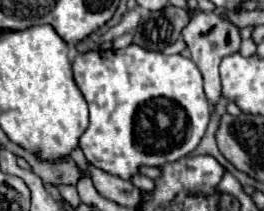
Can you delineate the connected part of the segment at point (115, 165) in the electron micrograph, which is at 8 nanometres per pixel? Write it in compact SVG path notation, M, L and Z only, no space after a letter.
M139 46L121 50L99 50L79 56L73 64L77 88L89 106L89 128L81 136L81 150L95 168L131 180L141 166L163 166L189 156L201 142L209 126L209 104L203 94L203 76L199 68L185 56L167 56L161 52L147 52Z

